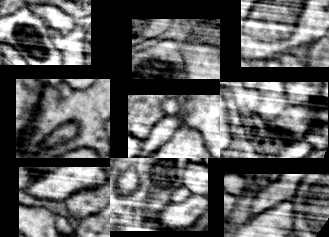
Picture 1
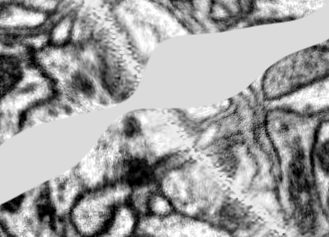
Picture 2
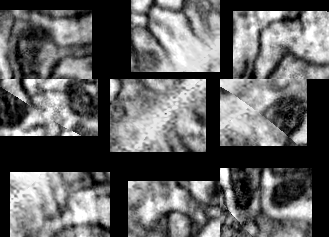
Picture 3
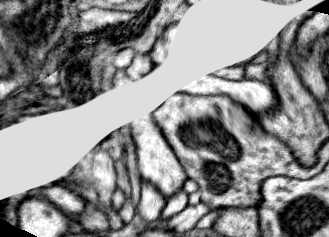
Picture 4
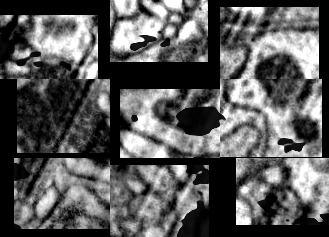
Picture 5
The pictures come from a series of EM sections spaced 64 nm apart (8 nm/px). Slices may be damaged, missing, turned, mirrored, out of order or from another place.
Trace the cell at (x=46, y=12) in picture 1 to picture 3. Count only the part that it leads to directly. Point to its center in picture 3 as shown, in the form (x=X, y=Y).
(x=215, y=231)

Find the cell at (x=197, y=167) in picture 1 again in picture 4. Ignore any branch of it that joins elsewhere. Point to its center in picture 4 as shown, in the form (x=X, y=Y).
(x=179, y=201)

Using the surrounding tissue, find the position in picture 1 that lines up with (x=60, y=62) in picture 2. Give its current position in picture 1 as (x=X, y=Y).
(x=152, y=223)

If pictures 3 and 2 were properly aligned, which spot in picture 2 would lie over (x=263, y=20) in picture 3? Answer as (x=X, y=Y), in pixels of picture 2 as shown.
(x=24, y=109)

